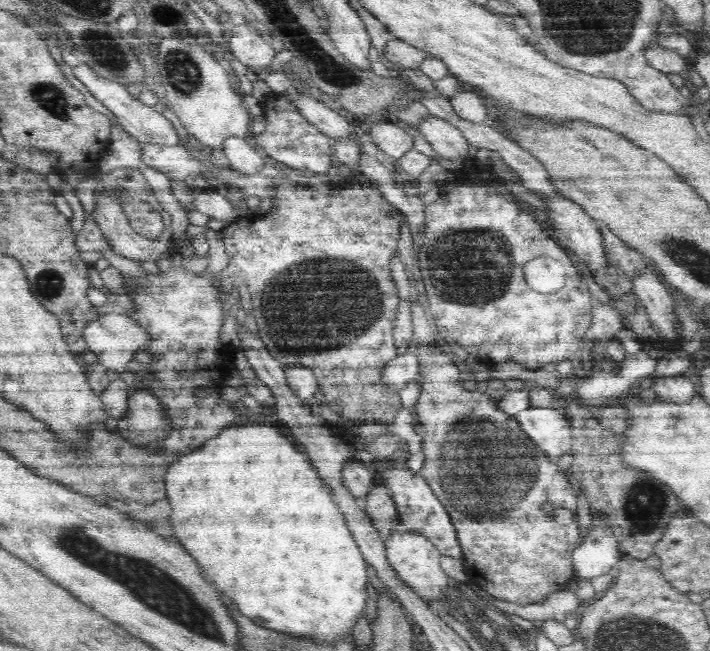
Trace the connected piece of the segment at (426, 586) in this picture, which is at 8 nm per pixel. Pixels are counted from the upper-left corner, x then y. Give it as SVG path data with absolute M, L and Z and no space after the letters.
M392 531L388 540L385 541L386 557L394 571L398 573L404 583L418 592L418 595L426 600L440 598L448 584L448 575L440 567L440 551L420 533L409 531Z

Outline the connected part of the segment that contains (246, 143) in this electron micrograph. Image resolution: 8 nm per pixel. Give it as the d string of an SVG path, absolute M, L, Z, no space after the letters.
M226 135L221 150L230 161L230 168L240 175L252 175L264 170L261 156L256 153L251 138L242 135Z

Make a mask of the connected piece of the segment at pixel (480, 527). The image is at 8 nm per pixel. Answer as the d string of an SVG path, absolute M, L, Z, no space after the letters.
M413 338L410 347L414 347L420 375L420 396L418 396L418 400L412 409L417 430L422 437L422 451L425 455L423 465L418 473L423 475L435 495L439 498L439 501L446 507L447 513L455 525L455 531L458 534L459 543L463 549L463 570L467 575L468 583L477 583L486 590L490 596L496 598L496 600L506 600L506 602L516 602L516 604L536 604L536 602L544 602L546 596L550 596L550 594L554 594L554 592L562 592L562 590L569 589L571 579L574 578L572 551L577 547L576 542L578 534L580 534L578 522L576 522L576 518L574 518L570 524L560 525L554 519L553 512L548 513L542 509L544 502L548 502L549 500L553 502L555 508L568 508L568 510L576 512L577 493L569 473L562 471L559 464L555 465L552 460L546 456L546 453L541 452L540 448L536 448L533 441L524 433L520 423L513 416L500 412L500 410L495 408L496 401L494 401L494 396L489 396L488 393L472 395L462 387L462 383L460 383L461 372L452 362L451 354L436 344L417 343L416 338Z

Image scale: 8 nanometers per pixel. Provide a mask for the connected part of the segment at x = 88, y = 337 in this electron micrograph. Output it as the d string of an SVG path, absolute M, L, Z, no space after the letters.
M107 313L90 320L81 332L88 350L97 354L110 374L126 371L127 360L144 350L149 339L140 325L122 314Z

